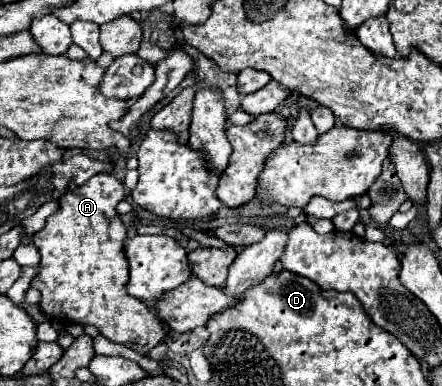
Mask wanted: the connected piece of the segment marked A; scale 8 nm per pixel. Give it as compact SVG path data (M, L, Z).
M106 172L92 176L84 186L70 184L68 192L60 198L60 210L48 218L46 226L38 234L25 236L22 244L34 242L40 252L40 264L38 264L40 270L32 278L30 286L40 290L42 294L40 308L48 318L64 326L92 324L108 340L124 344L146 356L154 346L162 344L168 338L168 332L164 330L156 314L150 312L142 300L136 300L128 296L128 292L124 292L124 284L128 282L128 264L124 260L126 228L120 222L120 216L116 214L116 204L122 198L124 198L124 184Z

